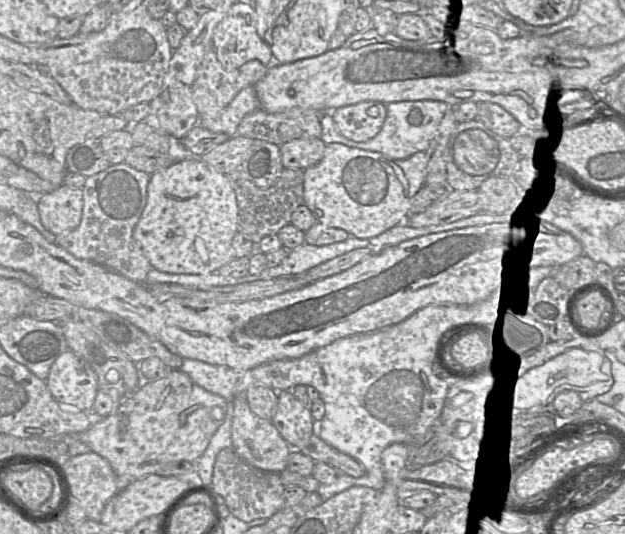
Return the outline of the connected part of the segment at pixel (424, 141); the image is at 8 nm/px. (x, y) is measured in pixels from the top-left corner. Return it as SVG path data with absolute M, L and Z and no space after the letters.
M434 100L387 103L387 116L381 130L375 137L364 142L353 141L343 136L337 129L330 112L325 112L321 116L320 138L326 144L342 143L349 147L376 151L390 159L406 159L417 152L425 152L429 148L443 116L450 108L452 107L449 104Z

